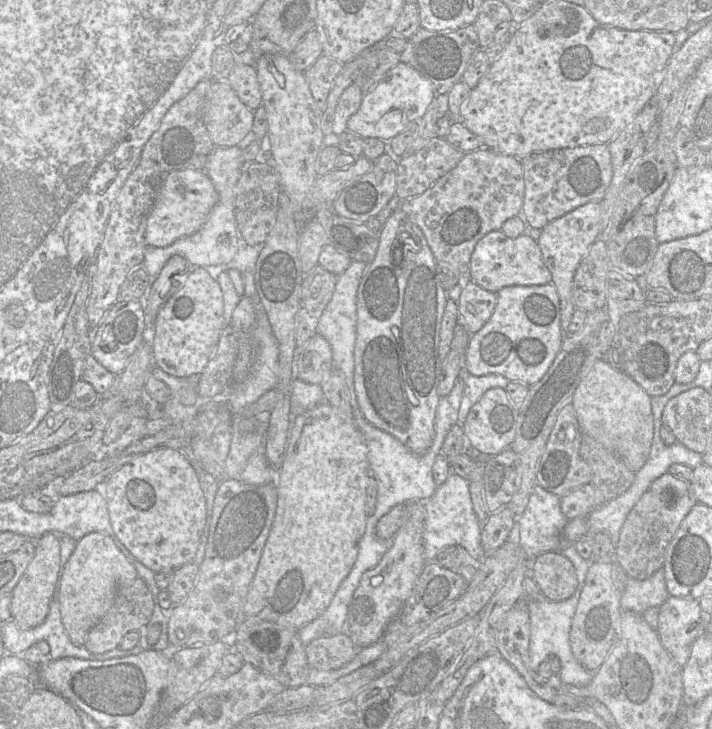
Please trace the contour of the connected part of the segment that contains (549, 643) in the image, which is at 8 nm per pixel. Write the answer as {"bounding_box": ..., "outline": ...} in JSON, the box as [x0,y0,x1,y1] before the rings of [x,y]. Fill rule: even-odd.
{"bounding_box":[527,598,595,686],"outline":[[[547,598],[527,600],[530,616],[529,656],[530,665],[534,670],[550,655],[557,656],[560,660],[560,672],[557,676],[560,682],[586,686],[591,682],[595,672],[587,670],[576,660],[570,645],[570,630],[577,605],[578,600],[575,601],[573,598],[567,601],[551,601]]]}

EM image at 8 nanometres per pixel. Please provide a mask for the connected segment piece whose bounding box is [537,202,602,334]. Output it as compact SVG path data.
M588 202L549 222L541 229L537 240L543 261L551 272L551 283L557 290L560 305L560 325L564 334L567 333L568 325L576 309L572 301L573 277L580 261L593 242L599 238L601 221L601 202Z

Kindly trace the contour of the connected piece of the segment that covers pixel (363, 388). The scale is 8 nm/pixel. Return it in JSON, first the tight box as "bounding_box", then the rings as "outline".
{"bounding_box":[354,207,447,453],"outline":[[[399,207],[382,226],[376,255],[358,288],[354,387],[364,418],[415,453],[424,453],[435,434],[434,420],[440,401],[437,387],[442,370],[440,327],[447,299],[447,291],[438,280],[436,260],[423,232]]]}

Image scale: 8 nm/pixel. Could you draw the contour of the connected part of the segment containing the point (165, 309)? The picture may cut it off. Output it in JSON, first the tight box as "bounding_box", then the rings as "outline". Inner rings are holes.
{"bounding_box":[152,268,224,378],"outline":[[[196,268],[185,284],[159,310],[156,317],[152,355],[156,366],[174,377],[198,378],[214,355],[224,323],[224,300],[215,270],[218,268]]]}

